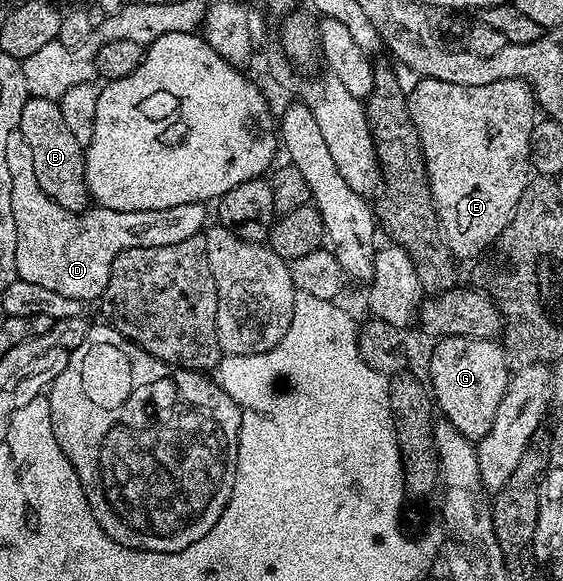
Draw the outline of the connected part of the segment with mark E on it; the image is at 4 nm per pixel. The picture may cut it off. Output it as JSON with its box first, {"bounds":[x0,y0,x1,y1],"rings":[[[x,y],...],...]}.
{"bounds":[407,78,537,260],"rings":[[[420,78],[416,88],[408,94],[407,108],[411,110],[411,120],[421,137],[421,149],[427,166],[427,176],[431,186],[431,196],[435,202],[435,212],[439,214],[439,226],[443,229],[443,237],[447,240],[449,249],[456,260],[471,259],[483,250],[490,248],[501,232],[509,225],[517,205],[521,201],[521,193],[529,182],[529,168],[531,167],[531,154],[529,153],[529,137],[533,133],[537,122],[537,104],[531,87],[522,79],[506,79],[493,81],[493,85],[453,85],[449,81]]]}

